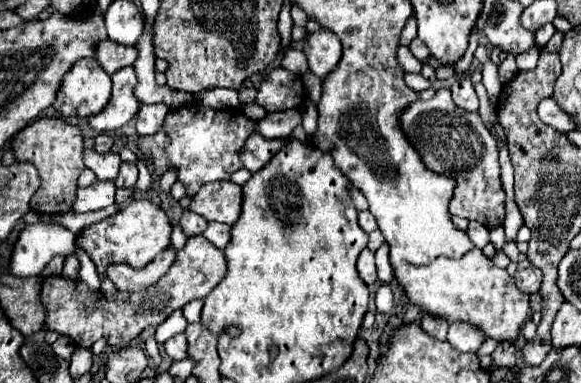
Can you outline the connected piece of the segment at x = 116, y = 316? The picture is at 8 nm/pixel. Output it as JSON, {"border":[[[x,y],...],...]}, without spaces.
{"border":[[[195,236],[195,238],[189,238],[185,248],[177,254],[173,266],[169,268],[169,272],[153,286],[153,288],[147,288],[143,292],[119,292],[115,300],[107,300],[101,292],[93,292],[89,290],[85,284],[81,284],[79,280],[67,280],[63,276],[49,276],[43,280],[43,288],[41,288],[41,300],[47,308],[47,318],[45,318],[45,328],[53,330],[53,332],[59,332],[63,336],[69,336],[77,346],[85,346],[89,348],[95,340],[99,340],[101,336],[107,336],[109,338],[109,346],[113,348],[123,348],[127,346],[131,340],[135,340],[139,336],[141,330],[145,330],[147,326],[157,326],[161,324],[173,310],[177,308],[183,308],[187,302],[195,300],[195,298],[205,298],[225,276],[227,272],[227,260],[225,260],[225,254],[223,250],[215,248],[209,240],[205,240],[203,236]]]}

